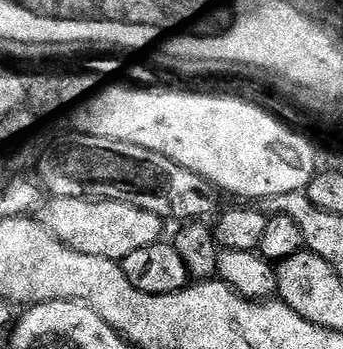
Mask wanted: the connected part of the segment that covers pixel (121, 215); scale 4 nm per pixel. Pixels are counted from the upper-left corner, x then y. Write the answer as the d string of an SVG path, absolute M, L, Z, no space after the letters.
M59 197L44 210L43 224L67 247L83 255L99 255L99 259L111 259L119 263L131 255L131 251L158 244L162 240L161 232L166 222L159 215L151 215L151 211L143 211L127 203Z

